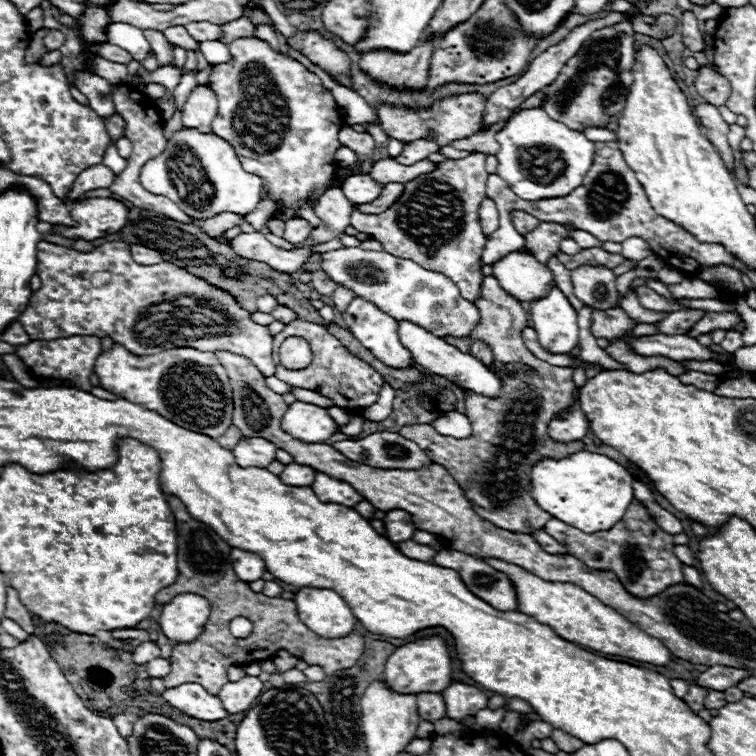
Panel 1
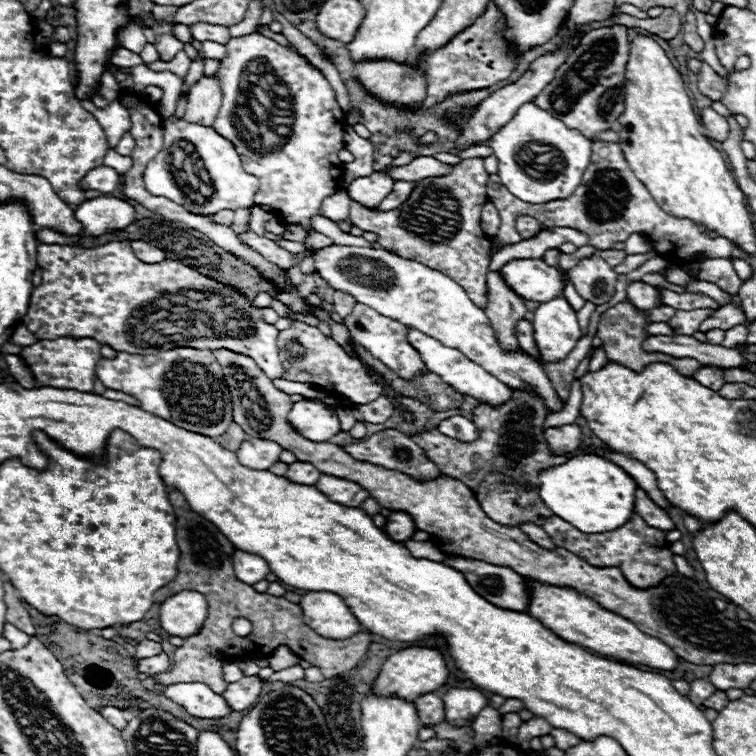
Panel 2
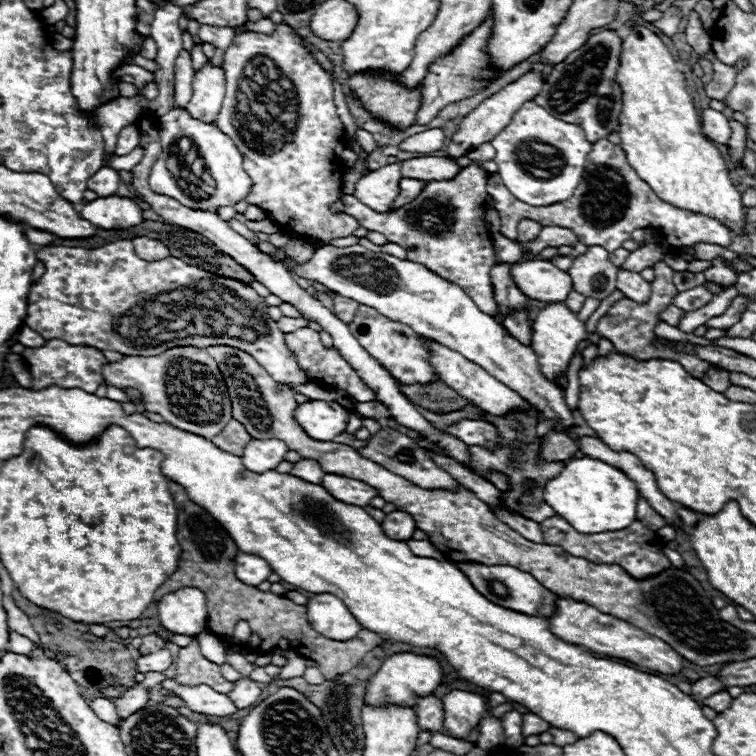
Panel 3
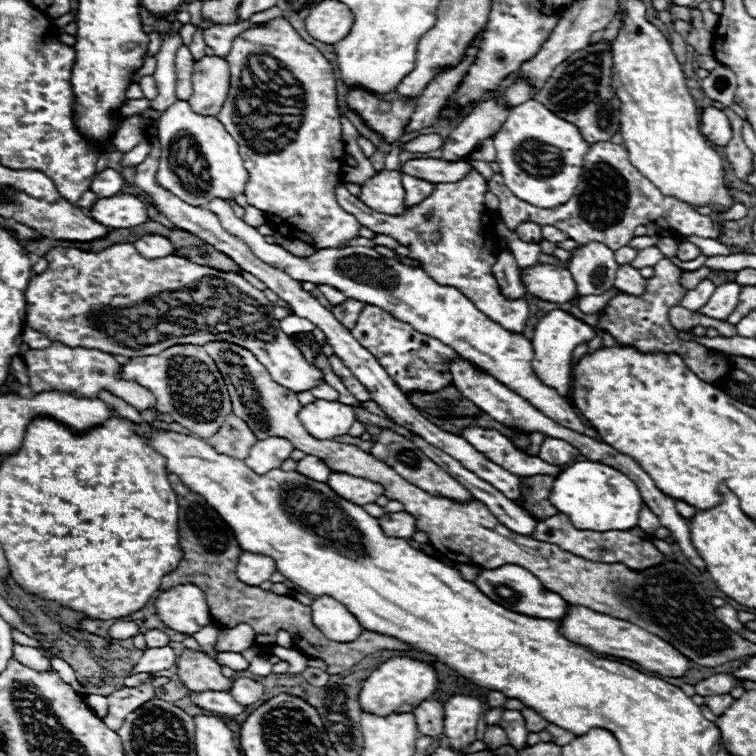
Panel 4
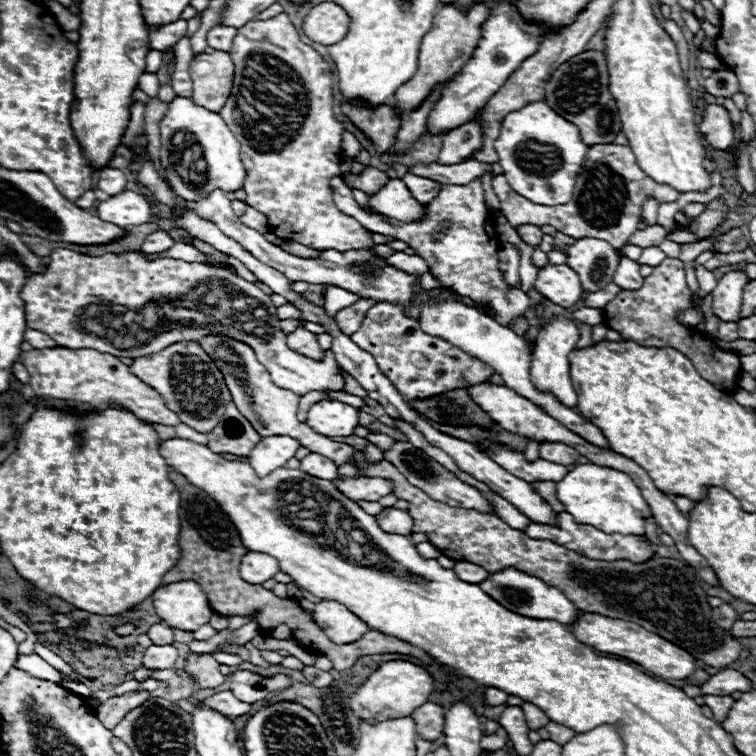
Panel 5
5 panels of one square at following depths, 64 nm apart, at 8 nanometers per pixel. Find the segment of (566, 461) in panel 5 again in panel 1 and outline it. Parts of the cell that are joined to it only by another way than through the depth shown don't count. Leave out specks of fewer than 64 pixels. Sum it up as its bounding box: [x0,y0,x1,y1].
[548,400,590,442]

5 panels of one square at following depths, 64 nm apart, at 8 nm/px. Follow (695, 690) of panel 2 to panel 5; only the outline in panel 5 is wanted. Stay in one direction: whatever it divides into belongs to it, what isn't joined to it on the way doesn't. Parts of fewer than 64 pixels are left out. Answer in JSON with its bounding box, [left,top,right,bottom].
[700,668,750,696]

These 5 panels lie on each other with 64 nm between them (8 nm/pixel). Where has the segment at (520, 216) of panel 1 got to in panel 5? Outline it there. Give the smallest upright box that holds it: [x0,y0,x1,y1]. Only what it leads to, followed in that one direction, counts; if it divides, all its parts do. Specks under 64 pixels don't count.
[516,224,542,246]

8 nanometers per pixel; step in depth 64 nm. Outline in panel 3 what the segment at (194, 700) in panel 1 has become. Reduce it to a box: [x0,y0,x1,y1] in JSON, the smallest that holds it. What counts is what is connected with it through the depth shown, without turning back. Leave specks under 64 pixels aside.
[162,678,238,716]

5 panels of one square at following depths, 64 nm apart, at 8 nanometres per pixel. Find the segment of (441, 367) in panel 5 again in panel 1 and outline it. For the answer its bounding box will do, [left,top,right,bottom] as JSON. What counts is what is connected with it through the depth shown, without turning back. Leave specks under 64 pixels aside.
[342,296,412,368]

